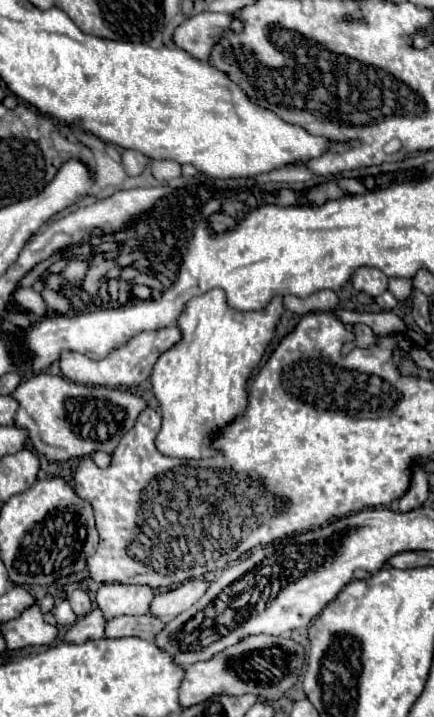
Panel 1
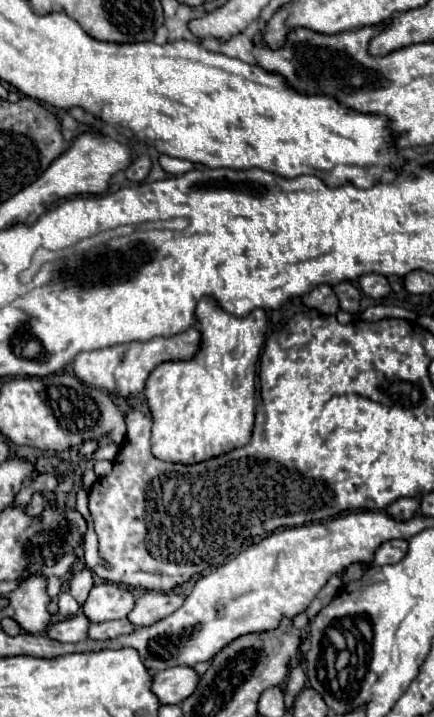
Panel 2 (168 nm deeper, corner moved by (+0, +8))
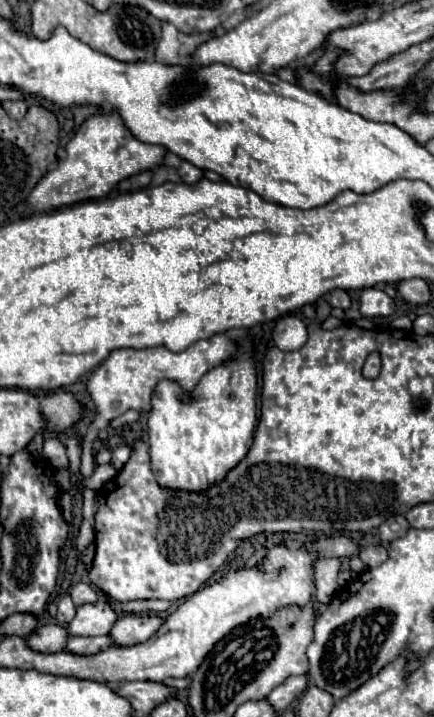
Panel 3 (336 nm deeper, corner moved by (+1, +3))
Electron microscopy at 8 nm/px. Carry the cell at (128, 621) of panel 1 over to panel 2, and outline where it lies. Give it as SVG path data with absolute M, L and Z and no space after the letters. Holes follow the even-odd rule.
M122 618L122 620L108 620L108 622L96 622L90 626L90 638L92 640L98 640L98 642L104 642L104 640L114 640L118 636L124 636L124 634L132 634L134 630L138 630L136 624L132 624L128 618Z

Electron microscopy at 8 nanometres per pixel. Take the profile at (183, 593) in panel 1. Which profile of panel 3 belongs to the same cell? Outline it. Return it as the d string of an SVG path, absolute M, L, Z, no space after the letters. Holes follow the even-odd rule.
M123 615L113 625L109 637L117 647L131 647L137 643L145 643L161 625L159 617L151 615Z

